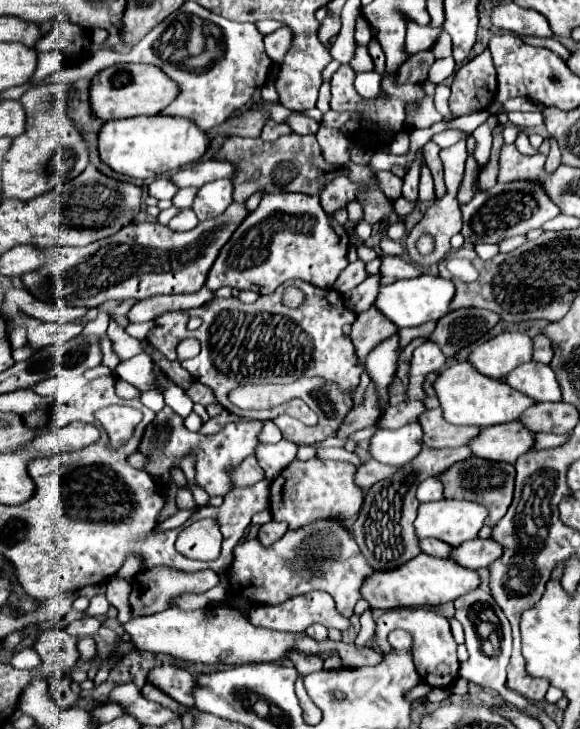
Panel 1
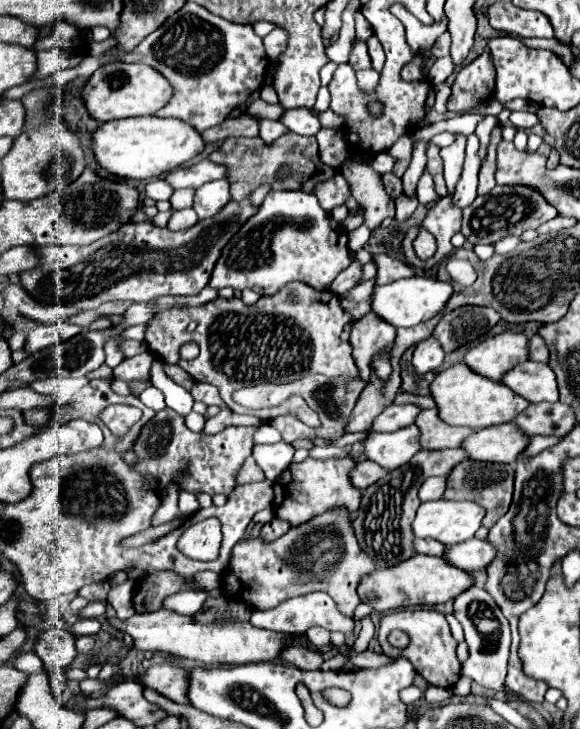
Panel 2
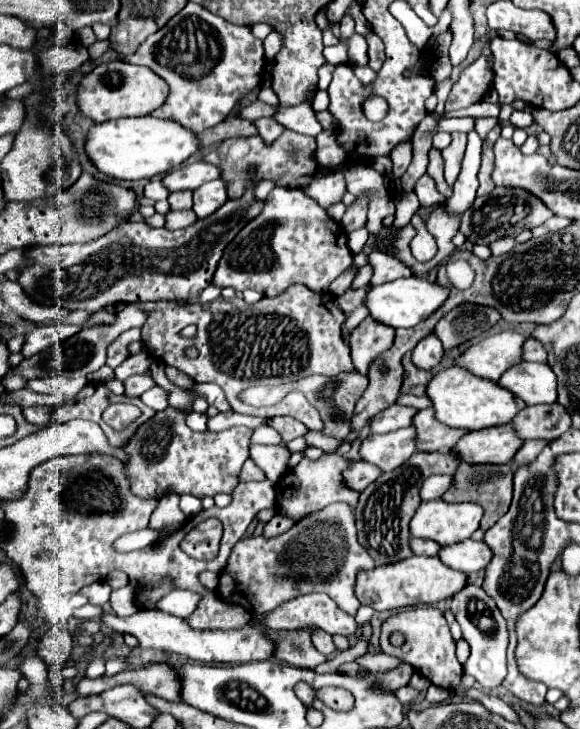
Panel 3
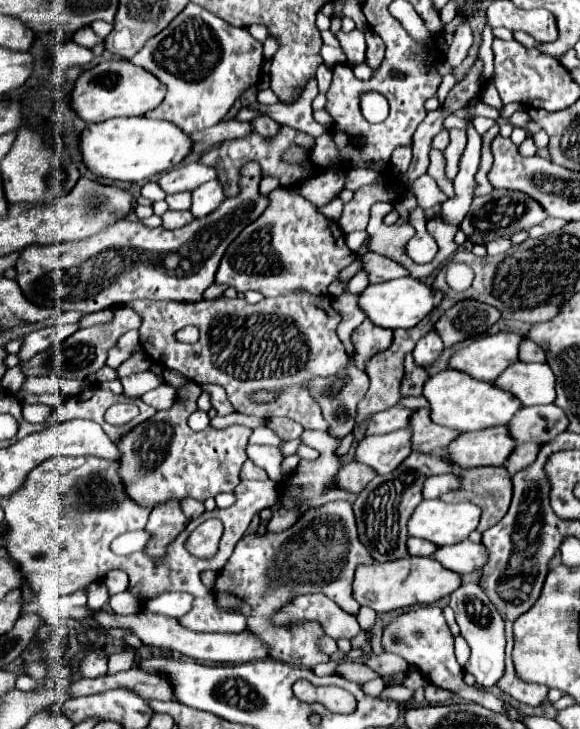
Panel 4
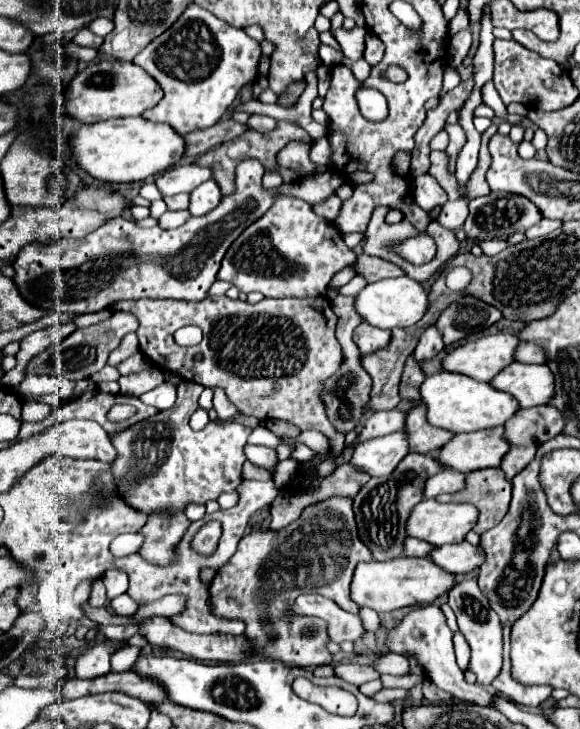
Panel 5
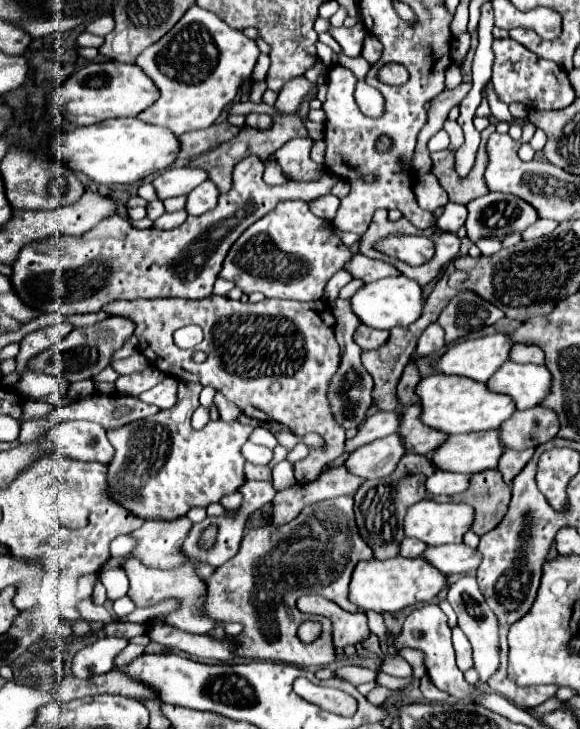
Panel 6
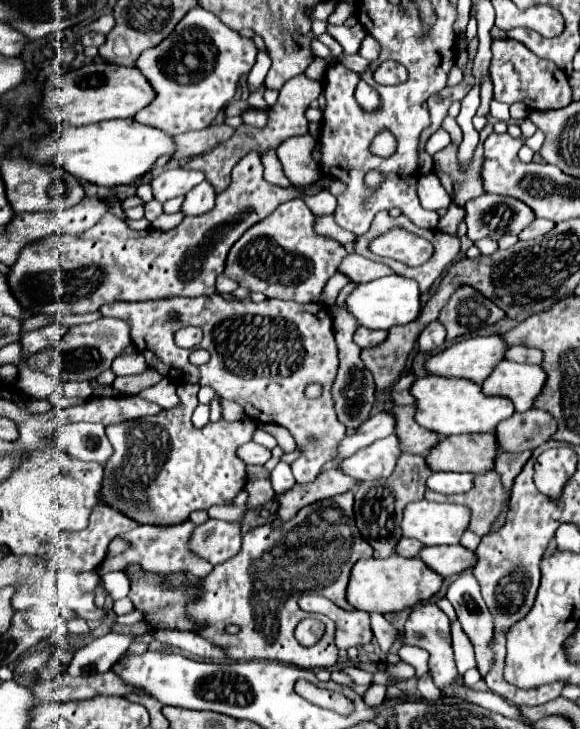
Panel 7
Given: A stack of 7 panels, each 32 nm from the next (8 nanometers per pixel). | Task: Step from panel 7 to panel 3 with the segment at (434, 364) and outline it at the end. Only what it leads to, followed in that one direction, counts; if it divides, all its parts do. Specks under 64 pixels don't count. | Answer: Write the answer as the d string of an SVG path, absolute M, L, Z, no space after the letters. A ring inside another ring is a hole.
M512 330L488 336L478 344L466 348L454 360L454 366L464 368L478 378L496 382L506 372L506 368L522 360L520 352L522 352L524 340L526 340L524 336Z

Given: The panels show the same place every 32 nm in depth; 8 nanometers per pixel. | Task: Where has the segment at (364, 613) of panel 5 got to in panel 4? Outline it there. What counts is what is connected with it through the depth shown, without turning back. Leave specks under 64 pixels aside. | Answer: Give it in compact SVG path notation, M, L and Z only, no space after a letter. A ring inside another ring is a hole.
M360 608L360 612L358 612L358 620L360 620L360 626L362 626L362 630L366 630L366 632L372 632L372 628L374 628L374 622L376 622L376 612L372 610L372 608Z

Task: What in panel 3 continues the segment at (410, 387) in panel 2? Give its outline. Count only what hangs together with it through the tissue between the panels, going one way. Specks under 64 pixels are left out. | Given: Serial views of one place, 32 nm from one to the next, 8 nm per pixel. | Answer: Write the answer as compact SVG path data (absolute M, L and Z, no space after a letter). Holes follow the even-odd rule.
M408 352L402 360L404 364L404 382L402 382L402 394L414 394L414 396L424 396L424 386L432 378L430 372L420 370L412 362L412 354Z

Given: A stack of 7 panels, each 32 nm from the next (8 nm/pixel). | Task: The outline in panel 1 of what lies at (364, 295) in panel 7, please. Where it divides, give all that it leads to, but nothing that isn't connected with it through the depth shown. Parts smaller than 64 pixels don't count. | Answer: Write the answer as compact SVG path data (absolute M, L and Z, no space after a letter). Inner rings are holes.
M424 274L424 276L418 276L418 278L396 280L394 284L380 286L374 306L382 316L392 320L392 324L396 324L398 328L420 326L420 324L424 324L428 320L438 320L446 312L450 312L452 296L454 296L452 280L444 280L444 278L432 276L432 274Z

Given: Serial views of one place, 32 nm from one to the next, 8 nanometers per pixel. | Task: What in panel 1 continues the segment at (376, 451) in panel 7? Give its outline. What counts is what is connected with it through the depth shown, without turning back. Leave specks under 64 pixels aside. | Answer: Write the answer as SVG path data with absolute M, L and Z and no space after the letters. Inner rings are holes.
M412 422L398 430L378 430L370 438L368 452L374 460L388 466L402 466L422 450L420 424Z

